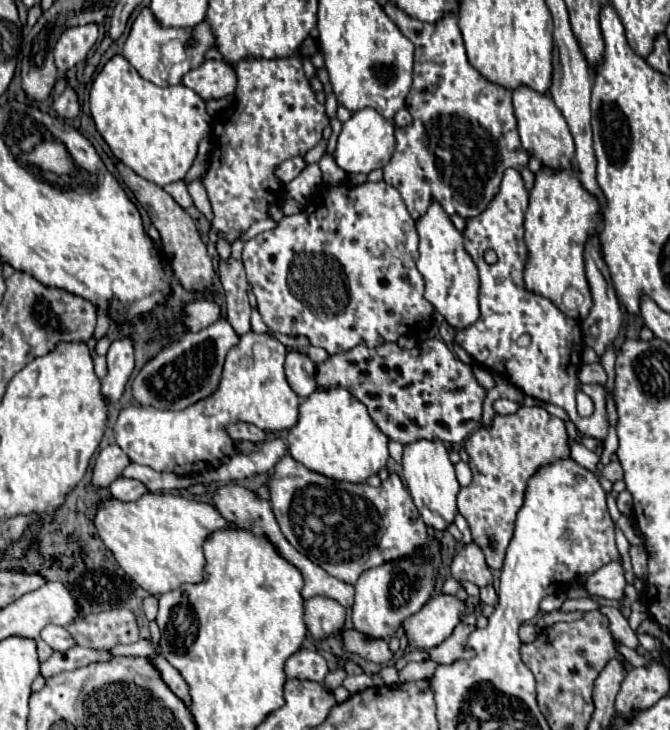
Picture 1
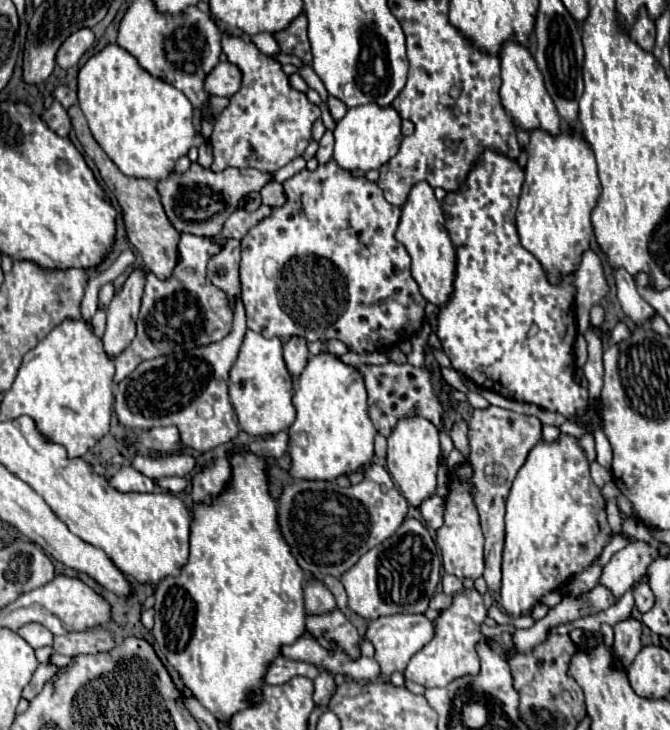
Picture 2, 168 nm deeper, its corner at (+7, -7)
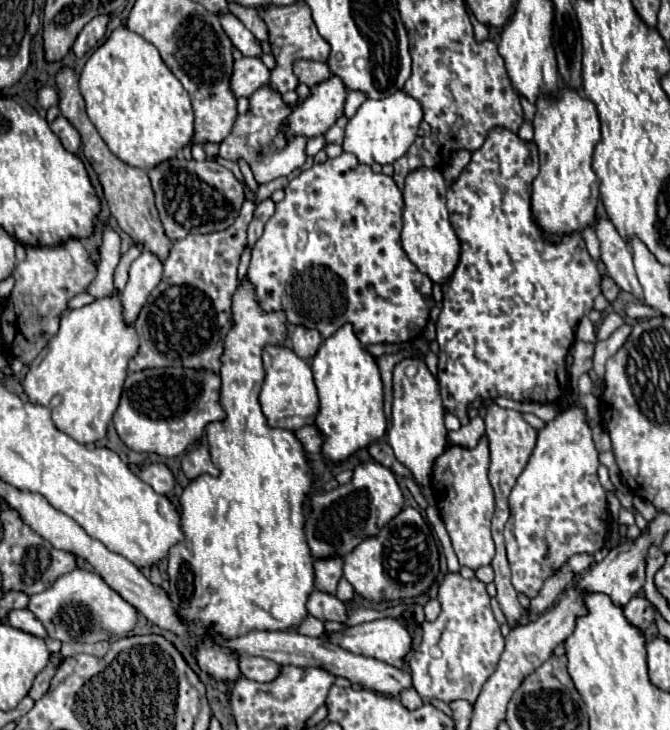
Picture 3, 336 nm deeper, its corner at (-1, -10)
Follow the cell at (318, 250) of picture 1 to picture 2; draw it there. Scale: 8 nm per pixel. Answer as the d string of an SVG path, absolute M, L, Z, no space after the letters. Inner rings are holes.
M330 159L328 163L320 163L314 171L302 169L298 171L294 177L290 177L288 181L282 183L284 193L286 193L286 203L282 207L274 207L270 217L264 217L258 225L254 225L246 237L242 239L242 261L240 261L240 283L242 283L242 301L246 307L246 317L248 317L248 327L264 337L280 337L280 339L288 339L292 335L304 337L308 341L328 341L328 339L340 339L344 341L350 351L362 353L362 351L378 351L378 329L380 329L380 349L390 349L392 345L410 339L424 321L424 307L426 307L426 299L422 297L418 283L412 279L410 275L410 257L404 249L404 245L400 245L394 237L398 219L400 219L400 207L390 205L384 199L382 189L368 181L366 177L354 177L350 171L338 167L338 163L334 159Z

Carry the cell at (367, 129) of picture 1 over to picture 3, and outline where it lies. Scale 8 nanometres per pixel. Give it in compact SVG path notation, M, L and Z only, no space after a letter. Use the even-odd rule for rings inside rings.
M402 90L394 92L384 100L364 100L358 112L348 120L346 136L344 136L344 152L354 154L360 164L392 164L402 158L410 144L416 138L418 124L422 120L422 108L418 100L404 94Z

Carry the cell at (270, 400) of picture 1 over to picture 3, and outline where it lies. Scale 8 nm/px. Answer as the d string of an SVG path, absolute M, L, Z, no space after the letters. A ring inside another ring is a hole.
M286 344L266 346L262 352L262 360L264 360L266 376L260 390L260 406L268 420L268 426L298 430L302 426L312 424L318 412L318 396L316 396L312 370L308 368L308 364L302 358L298 358L292 352L292 348L288 348Z

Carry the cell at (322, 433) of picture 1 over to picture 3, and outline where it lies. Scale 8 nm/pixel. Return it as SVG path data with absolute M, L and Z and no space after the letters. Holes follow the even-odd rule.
M344 324L322 342L312 358L312 372L320 398L320 410L314 426L322 436L320 452L324 458L328 458L332 464L340 464L354 452L368 448L386 434L380 372L374 358L362 350L362 344L354 336L350 324Z

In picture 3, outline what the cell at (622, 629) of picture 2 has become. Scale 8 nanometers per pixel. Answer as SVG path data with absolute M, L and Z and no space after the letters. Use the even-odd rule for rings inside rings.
M638 594L638 596L634 596L626 606L624 606L624 616L626 616L626 620L632 624L632 626L636 626L636 628L640 628L640 632L646 632L646 628L652 624L652 620L654 620L654 610L652 610L652 604L642 596L642 594Z

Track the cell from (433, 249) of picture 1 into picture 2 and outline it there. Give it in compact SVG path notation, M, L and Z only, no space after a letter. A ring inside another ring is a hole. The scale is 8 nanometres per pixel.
M420 181L410 189L408 199L402 207L396 239L406 247L412 259L412 277L416 279L426 301L434 305L444 305L444 301L448 301L448 293L452 293L452 277L456 271L456 251L444 227L444 213L434 195L434 189L426 181Z

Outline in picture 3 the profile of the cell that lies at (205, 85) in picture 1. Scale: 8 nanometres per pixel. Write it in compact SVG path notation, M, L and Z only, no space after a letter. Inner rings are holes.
M240 58L234 62L230 90L236 98L250 96L268 80L270 80L270 70L262 64L260 58Z

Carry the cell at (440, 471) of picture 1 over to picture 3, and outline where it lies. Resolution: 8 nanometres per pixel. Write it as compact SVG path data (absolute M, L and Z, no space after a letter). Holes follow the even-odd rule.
M404 358L394 368L394 404L392 404L392 426L388 430L388 442L394 456L404 464L418 486L430 488L432 464L436 456L446 450L446 428L444 428L444 406L438 392L436 378L428 372L424 360Z

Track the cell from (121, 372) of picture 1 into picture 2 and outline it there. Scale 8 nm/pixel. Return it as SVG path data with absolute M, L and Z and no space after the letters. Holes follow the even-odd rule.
M134 267L124 285L114 293L112 303L108 305L108 323L102 341L106 353L112 357L126 349L136 335L136 317L140 309L144 283L144 271L140 267Z

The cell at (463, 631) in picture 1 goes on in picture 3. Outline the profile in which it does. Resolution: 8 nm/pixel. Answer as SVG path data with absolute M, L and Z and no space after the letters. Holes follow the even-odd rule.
M448 572L438 588L438 600L442 612L434 622L420 624L422 642L408 662L412 684L424 702L430 698L442 702L464 698L474 702L504 652L504 638L492 614L486 584L476 578L466 580L460 574Z

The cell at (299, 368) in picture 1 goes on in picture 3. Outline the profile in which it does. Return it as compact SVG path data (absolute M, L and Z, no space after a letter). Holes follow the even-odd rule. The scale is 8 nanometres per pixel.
M296 326L290 332L290 346L300 358L312 358L322 344L322 336L316 330L306 330L302 326Z

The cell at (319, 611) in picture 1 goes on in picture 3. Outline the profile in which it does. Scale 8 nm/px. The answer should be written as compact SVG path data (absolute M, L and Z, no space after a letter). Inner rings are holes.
M340 558L316 560L314 572L316 572L316 590L336 594L336 584L342 578L342 560Z

